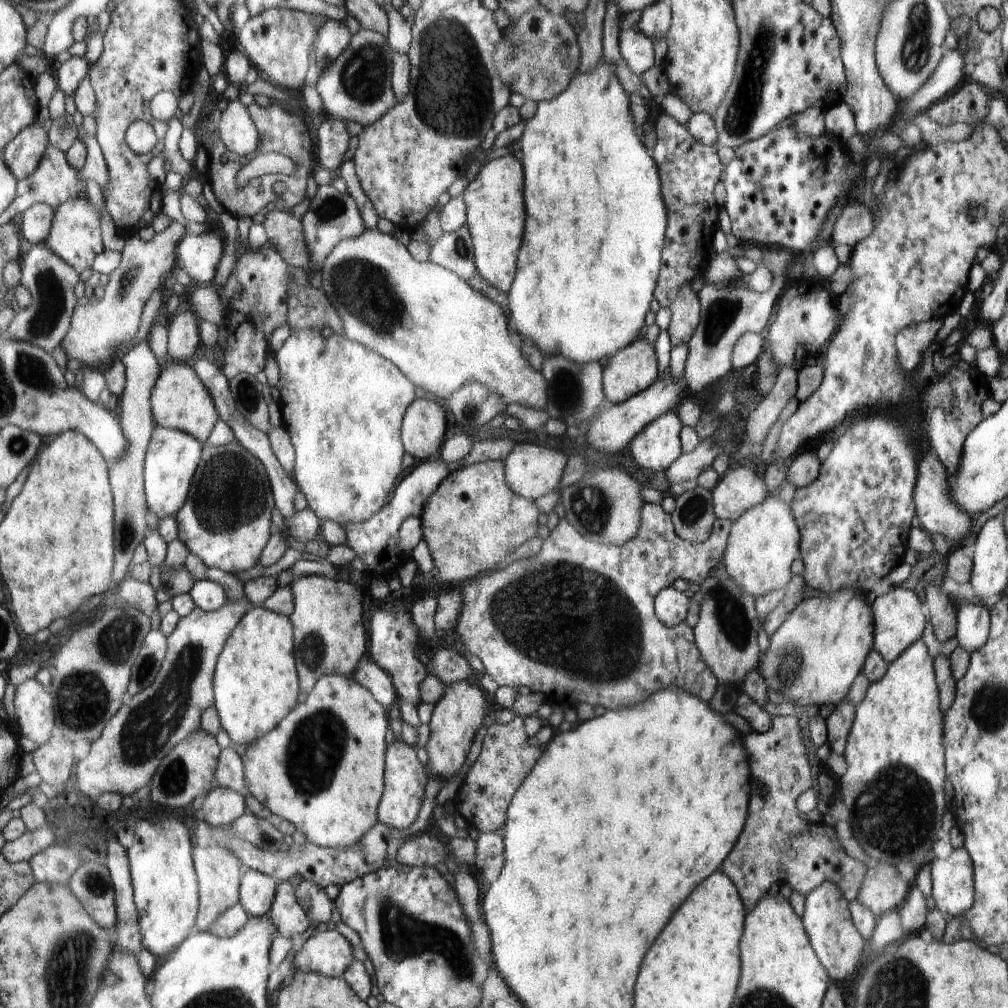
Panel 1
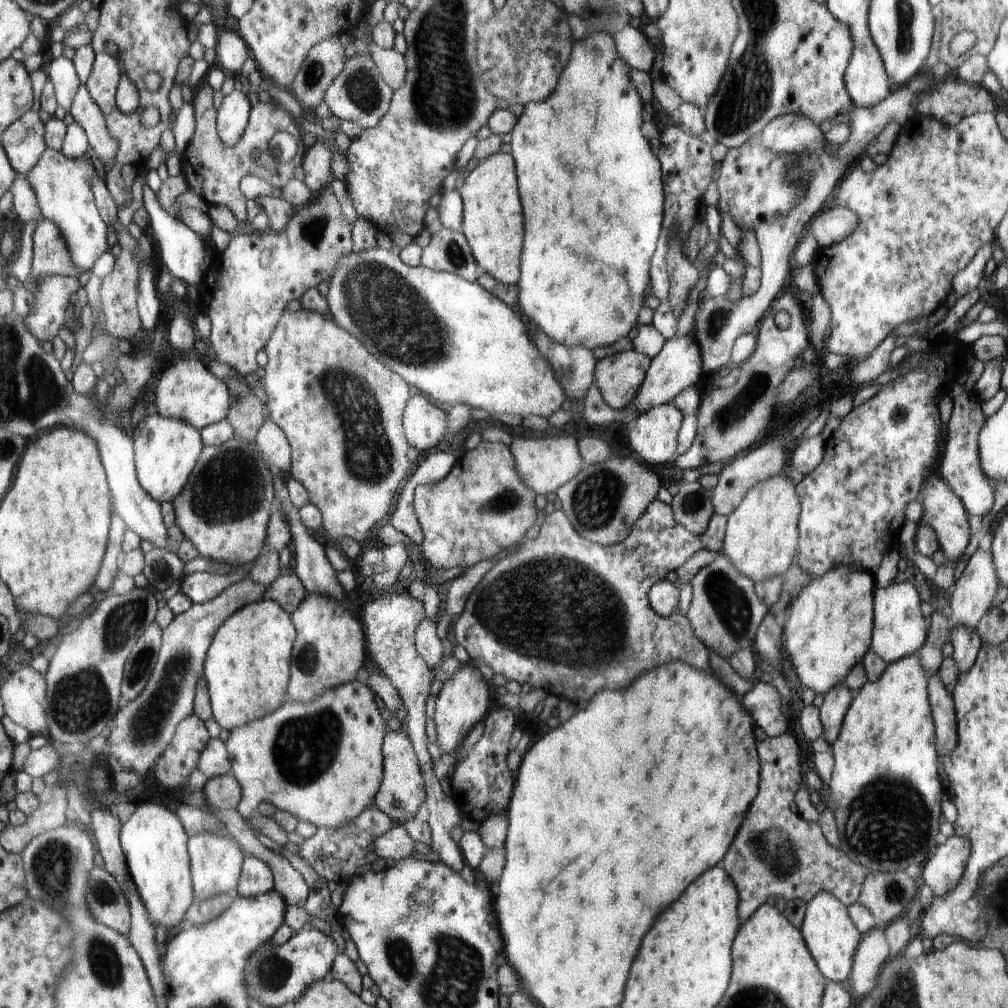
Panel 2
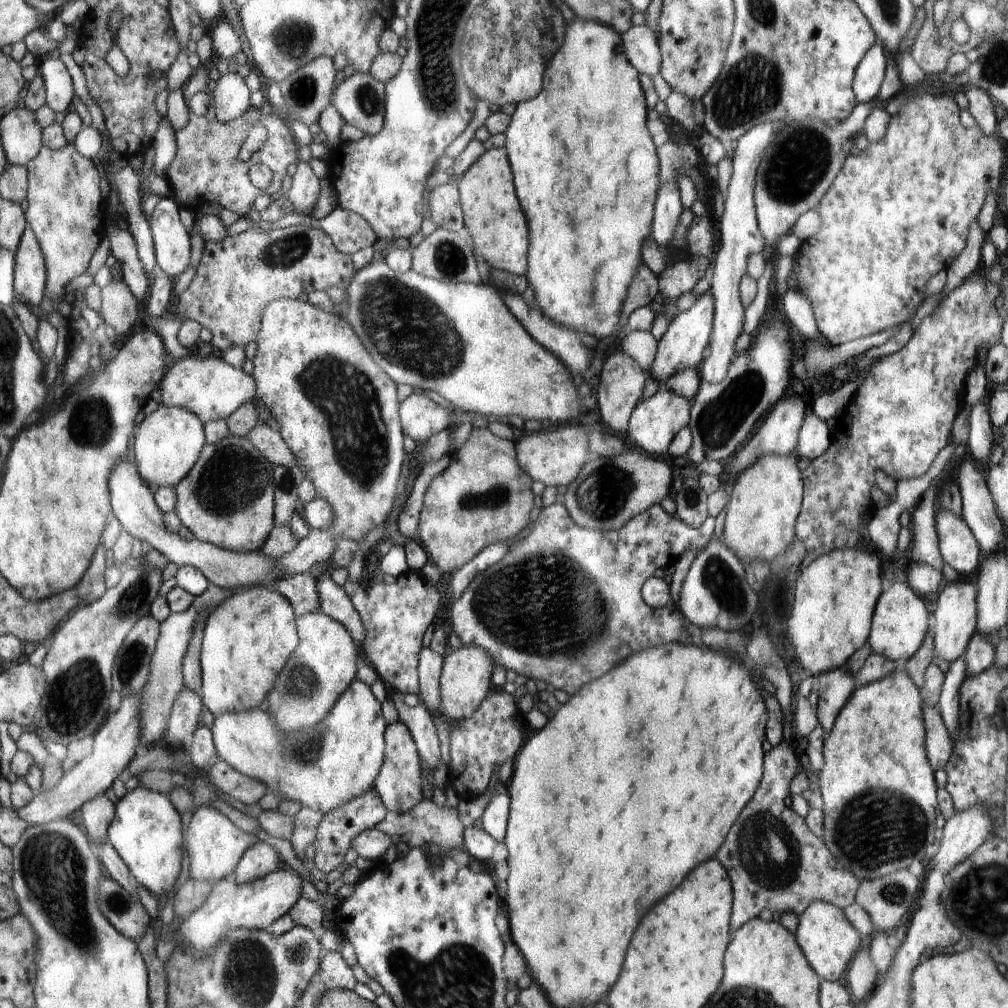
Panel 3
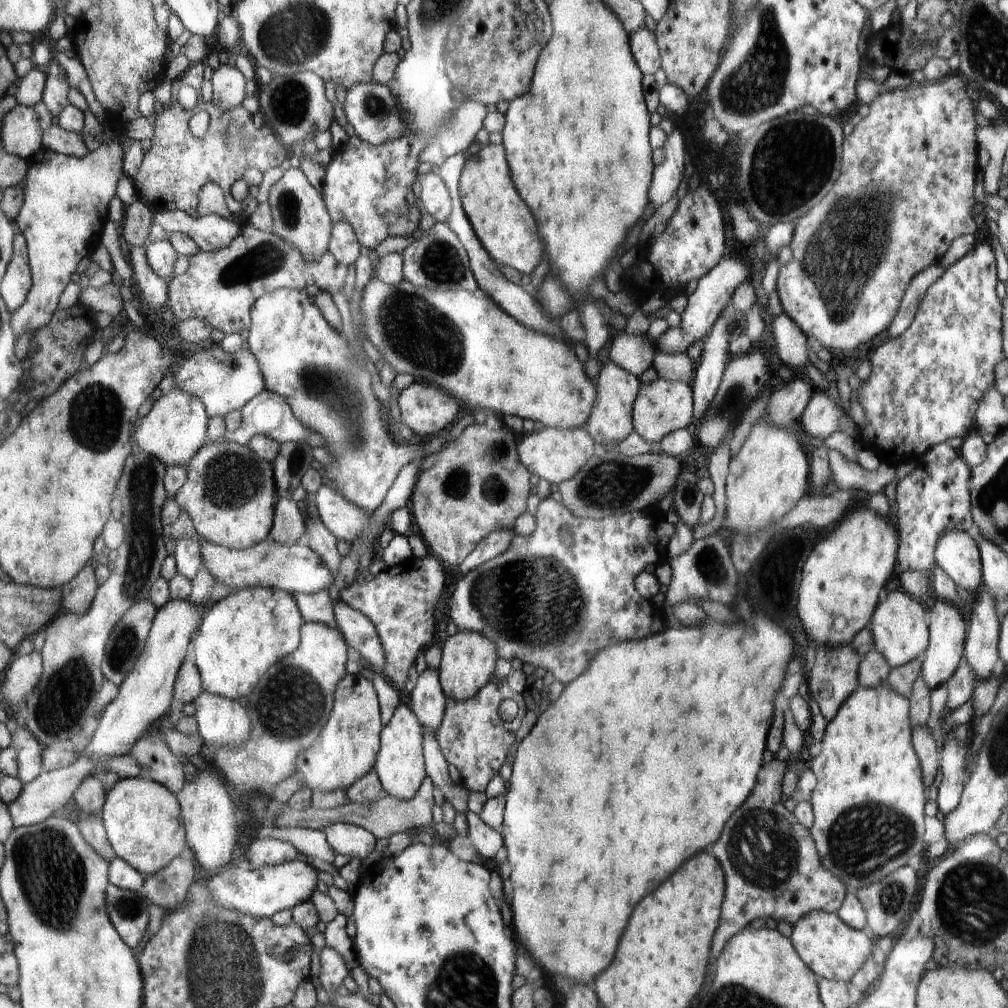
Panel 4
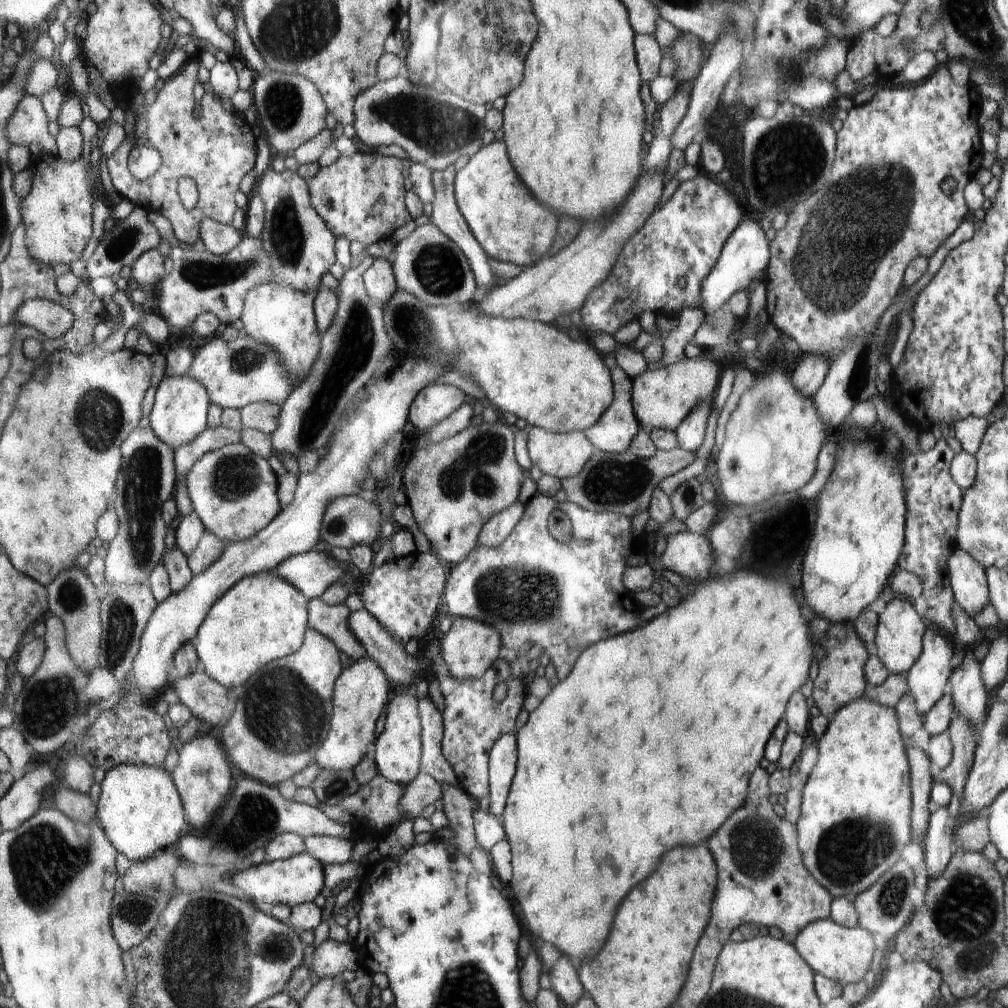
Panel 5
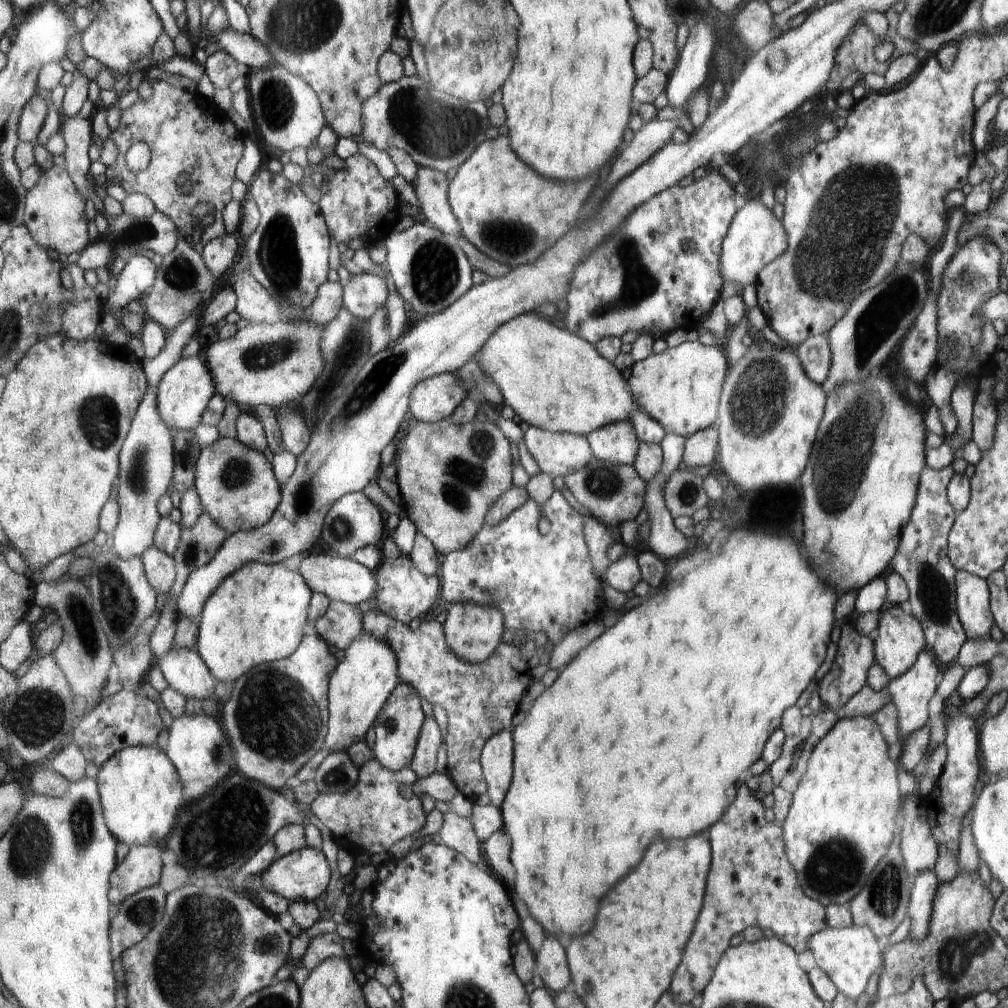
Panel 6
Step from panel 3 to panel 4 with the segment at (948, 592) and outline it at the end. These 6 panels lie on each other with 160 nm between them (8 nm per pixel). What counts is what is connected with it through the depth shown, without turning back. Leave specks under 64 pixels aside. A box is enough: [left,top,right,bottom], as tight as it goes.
[921,600,966,690]

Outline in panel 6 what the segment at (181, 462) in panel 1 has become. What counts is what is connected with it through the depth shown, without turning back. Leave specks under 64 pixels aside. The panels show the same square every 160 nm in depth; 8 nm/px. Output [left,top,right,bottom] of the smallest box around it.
[157,357,215,432]

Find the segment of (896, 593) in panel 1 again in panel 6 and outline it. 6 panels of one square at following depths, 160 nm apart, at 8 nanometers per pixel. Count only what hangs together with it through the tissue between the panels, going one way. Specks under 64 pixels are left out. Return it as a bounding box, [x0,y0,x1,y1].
[876,605,925,680]

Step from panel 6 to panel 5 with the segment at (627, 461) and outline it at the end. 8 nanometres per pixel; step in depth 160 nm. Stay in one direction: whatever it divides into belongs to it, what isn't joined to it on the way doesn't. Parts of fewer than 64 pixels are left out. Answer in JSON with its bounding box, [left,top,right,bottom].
[585,367,642,454]

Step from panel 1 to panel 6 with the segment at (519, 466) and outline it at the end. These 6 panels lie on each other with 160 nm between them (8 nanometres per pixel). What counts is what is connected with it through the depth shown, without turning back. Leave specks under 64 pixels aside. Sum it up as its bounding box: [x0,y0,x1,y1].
[523,425,594,477]

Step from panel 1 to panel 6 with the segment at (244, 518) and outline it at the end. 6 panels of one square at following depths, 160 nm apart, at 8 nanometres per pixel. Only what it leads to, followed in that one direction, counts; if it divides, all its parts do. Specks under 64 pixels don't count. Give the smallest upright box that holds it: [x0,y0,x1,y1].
[195,437,280,535]

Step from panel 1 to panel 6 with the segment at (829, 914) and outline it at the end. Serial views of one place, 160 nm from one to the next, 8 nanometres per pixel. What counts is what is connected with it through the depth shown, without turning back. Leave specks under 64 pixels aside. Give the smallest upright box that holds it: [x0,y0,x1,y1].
[807,925,882,1000]

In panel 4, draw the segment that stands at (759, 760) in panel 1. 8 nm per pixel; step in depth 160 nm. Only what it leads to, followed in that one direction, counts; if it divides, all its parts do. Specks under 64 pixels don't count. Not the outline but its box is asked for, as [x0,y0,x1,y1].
[712,756,848,954]

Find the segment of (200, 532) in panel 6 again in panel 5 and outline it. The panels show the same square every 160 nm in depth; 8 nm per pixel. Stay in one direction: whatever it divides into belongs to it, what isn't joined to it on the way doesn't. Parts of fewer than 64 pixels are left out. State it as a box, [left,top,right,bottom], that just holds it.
[186,530,227,574]

